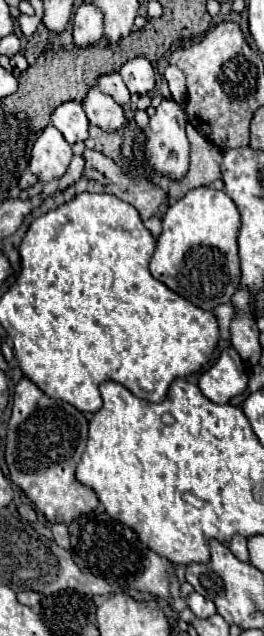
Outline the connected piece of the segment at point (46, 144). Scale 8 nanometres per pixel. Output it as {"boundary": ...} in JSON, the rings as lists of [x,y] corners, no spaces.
{"boundary":[[[48,125],[42,131],[42,135],[36,139],[28,163],[28,169],[38,177],[38,183],[20,191],[18,198],[31,198],[41,193],[48,181],[62,177],[66,173],[70,159],[72,159],[72,149],[64,141],[64,135],[54,125]]]}

